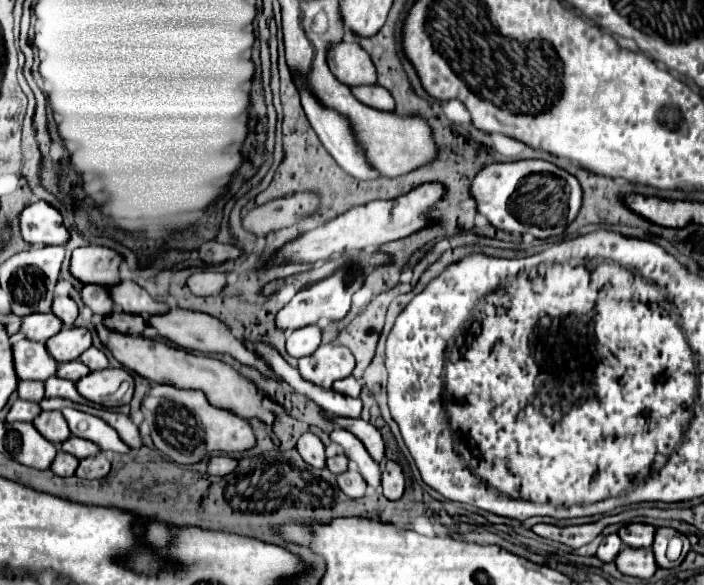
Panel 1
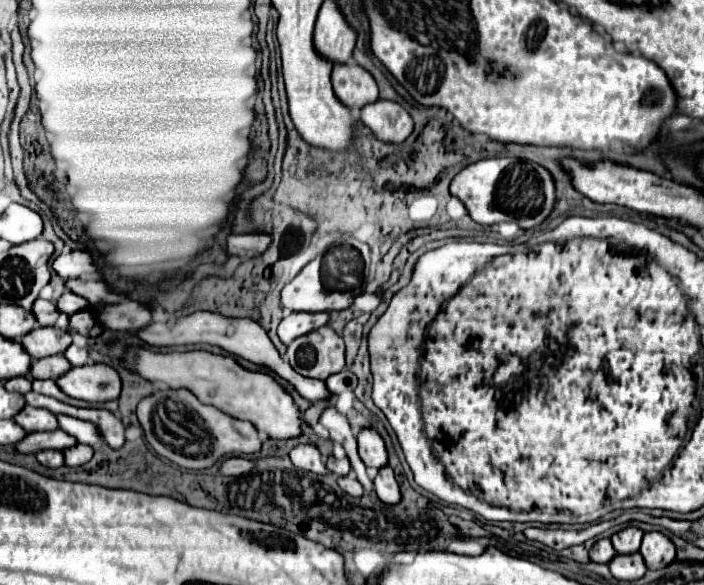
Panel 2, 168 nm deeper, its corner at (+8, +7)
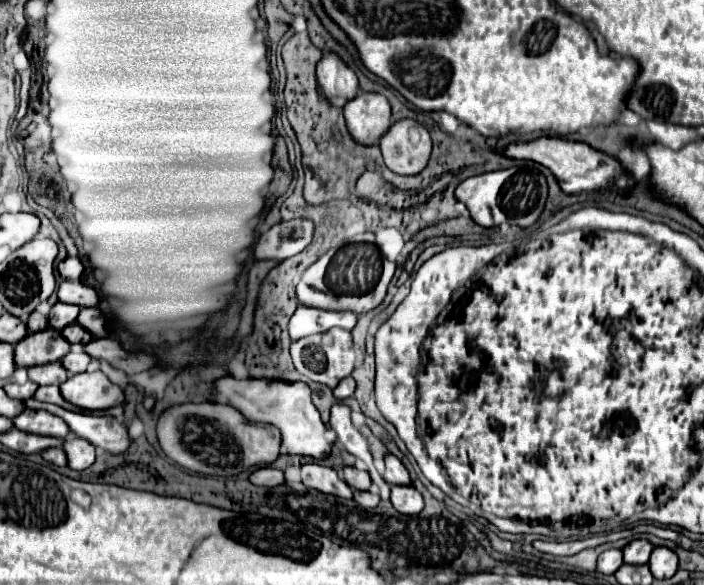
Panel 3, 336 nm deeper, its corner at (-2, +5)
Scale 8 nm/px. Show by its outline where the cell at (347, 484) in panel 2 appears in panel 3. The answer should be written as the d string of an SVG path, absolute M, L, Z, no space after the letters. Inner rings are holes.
M354 491L354 501L364 509L374 509L380 503L380 497L370 491Z

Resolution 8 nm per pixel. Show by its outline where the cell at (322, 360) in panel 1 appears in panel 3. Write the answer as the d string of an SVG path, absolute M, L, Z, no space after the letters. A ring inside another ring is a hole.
M332 329L332 331L326 331L322 335L318 333L318 335L302 337L302 339L292 343L290 353L292 353L294 367L298 369L300 375L308 377L310 381L328 385L330 389L334 389L344 377L348 377L354 369L354 363L356 363L352 333L348 333L344 329Z

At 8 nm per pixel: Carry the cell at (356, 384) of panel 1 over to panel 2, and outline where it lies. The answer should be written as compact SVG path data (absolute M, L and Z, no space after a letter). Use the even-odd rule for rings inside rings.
M344 367L340 373L334 373L326 379L326 387L334 395L340 395L344 391L354 391L356 385L358 385L358 377L348 367Z

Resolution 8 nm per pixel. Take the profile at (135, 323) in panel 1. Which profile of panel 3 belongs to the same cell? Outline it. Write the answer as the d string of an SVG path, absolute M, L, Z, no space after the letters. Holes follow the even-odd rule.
M72 323L72 325L64 327L62 335L68 343L88 343L92 339L92 335L84 327L80 327L78 323Z

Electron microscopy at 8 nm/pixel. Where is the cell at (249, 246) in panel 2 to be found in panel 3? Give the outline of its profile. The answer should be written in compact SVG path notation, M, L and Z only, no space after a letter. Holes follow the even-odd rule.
M292 219L270 227L260 235L254 257L256 259L274 259L284 261L292 255L298 255L312 241L314 225L310 219Z

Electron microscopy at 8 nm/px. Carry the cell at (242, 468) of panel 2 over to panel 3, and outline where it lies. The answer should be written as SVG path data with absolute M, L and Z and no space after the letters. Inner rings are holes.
M262 467L258 471L254 471L250 475L250 481L254 485L260 485L260 487L278 487L282 485L286 479L284 479L284 473L278 471L278 469L272 469L272 467Z

